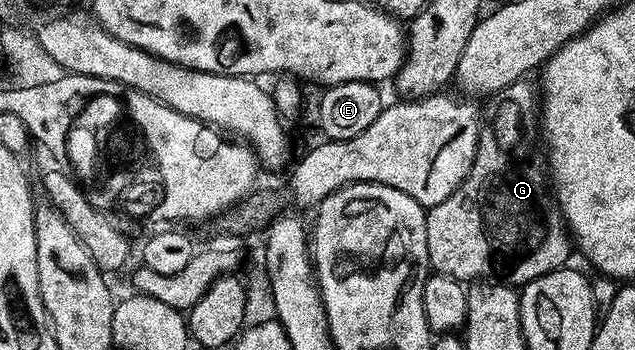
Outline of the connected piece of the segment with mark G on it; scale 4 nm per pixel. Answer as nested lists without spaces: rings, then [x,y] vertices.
[[[525,79],[510,83],[510,87],[506,87],[502,91],[498,91],[491,98],[492,101],[488,105],[488,109],[492,114],[487,114],[486,128],[480,134],[480,146],[474,157],[474,163],[470,167],[470,171],[466,175],[464,182],[454,191],[454,195],[450,195],[450,199],[442,199],[442,203],[431,206],[427,210],[428,218],[426,219],[426,243],[428,244],[428,263],[435,272],[442,275],[450,275],[454,279],[465,283],[475,282],[477,279],[484,279],[488,272],[493,269],[497,273],[497,278],[506,279],[507,284],[513,287],[523,287],[529,281],[538,279],[542,275],[552,273],[555,269],[561,268],[565,264],[564,261],[568,257],[568,252],[574,249],[574,241],[570,236],[570,230],[566,224],[565,214],[562,212],[561,206],[558,204],[557,198],[550,192],[550,177],[546,172],[545,162],[542,160],[542,149],[536,146],[536,137],[538,141],[538,93],[532,90],[531,80]]]

